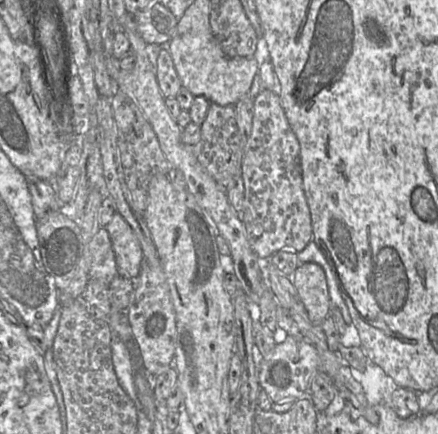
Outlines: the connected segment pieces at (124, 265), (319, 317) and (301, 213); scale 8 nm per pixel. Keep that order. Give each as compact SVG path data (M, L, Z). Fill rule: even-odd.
M116 213L105 228L112 241L118 275L138 278L143 268L144 255L133 229L120 213Z
M314 262L299 263L291 277L309 320L322 324L330 314L330 295L323 269Z
M262 89L253 101L252 131L243 151L244 206L240 213L254 253L269 260L280 250L303 250L312 240L312 220L304 192L299 142L279 95Z

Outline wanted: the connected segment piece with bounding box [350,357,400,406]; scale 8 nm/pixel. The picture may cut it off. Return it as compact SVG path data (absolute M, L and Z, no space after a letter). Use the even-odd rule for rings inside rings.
M367 357L366 367L363 371L354 368L350 370L353 378L362 385L367 401L371 406L380 404L382 401L391 403L392 393L400 388L393 378L369 357Z

